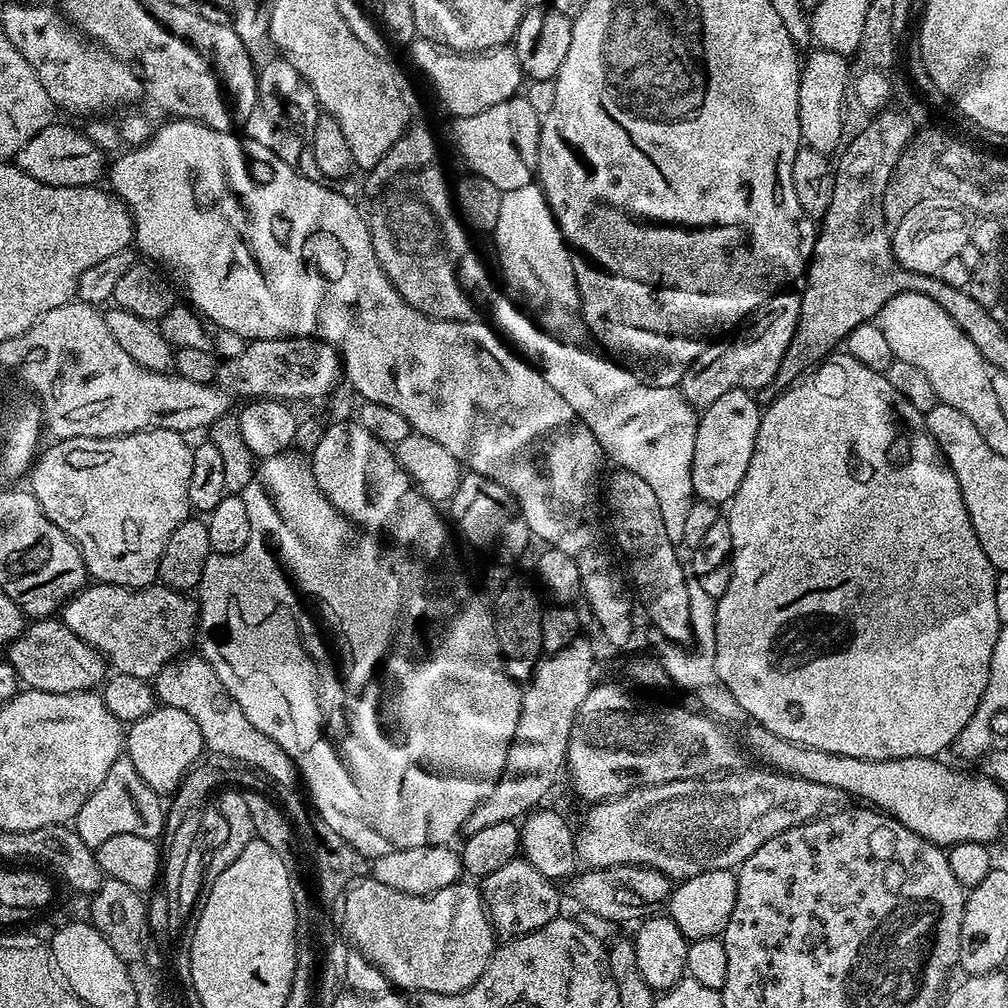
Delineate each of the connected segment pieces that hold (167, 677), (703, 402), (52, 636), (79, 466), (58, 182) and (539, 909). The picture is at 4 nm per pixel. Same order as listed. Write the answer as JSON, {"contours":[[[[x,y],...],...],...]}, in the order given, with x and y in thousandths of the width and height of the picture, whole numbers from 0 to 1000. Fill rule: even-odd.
{"contours":[[[[180,649],[174,655],[167,656],[163,664],[154,671],[153,682],[156,695],[162,701],[185,704],[185,708],[192,712],[196,724],[200,724],[202,740],[207,747],[210,745],[214,750],[223,750],[224,753],[235,754],[246,762],[255,762],[260,769],[267,770],[272,777],[279,778],[282,782],[290,782],[296,778],[294,757],[280,744],[280,740],[248,720],[248,712],[240,708],[240,700],[236,700],[236,696],[228,692],[216,669],[212,669],[201,651]]],[[[786,288],[771,289],[759,302],[752,304],[729,328],[703,341],[700,347],[696,347],[696,351],[692,351],[692,355],[688,355],[685,367],[681,367],[673,382],[675,390],[679,392],[681,399],[685,399],[687,405],[691,407],[703,405],[708,399],[712,399],[712,395],[716,395],[716,391],[729,385],[749,387],[765,382],[766,376],[772,371],[772,363],[780,351],[780,343],[784,343],[784,335],[788,335],[794,314],[794,290],[782,289]]],[[[43,612],[31,616],[6,645],[6,654],[14,661],[21,678],[31,686],[71,688],[90,686],[104,672],[105,657],[94,643],[81,637],[63,616]]],[[[146,425],[109,435],[78,433],[56,437],[36,452],[30,467],[31,490],[46,514],[75,539],[92,576],[122,583],[145,583],[156,578],[165,534],[188,512],[187,487],[191,441],[183,437],[186,436],[173,427]]],[[[53,121],[50,125],[46,125],[42,129],[38,129],[38,133],[34,133],[34,137],[30,137],[30,141],[26,141],[26,145],[22,145],[22,149],[18,149],[18,153],[14,156],[16,166],[20,167],[26,173],[30,173],[30,177],[38,177],[38,181],[46,181],[50,185],[69,185],[70,187],[82,187],[91,185],[96,182],[95,179],[104,174],[105,171],[105,151],[98,147],[94,138],[82,135],[75,127],[66,127],[60,121]]],[[[519,851],[502,855],[502,859],[490,863],[490,867],[482,867],[475,874],[474,880],[493,930],[521,929],[557,908],[556,885],[552,882],[555,880]]]]}

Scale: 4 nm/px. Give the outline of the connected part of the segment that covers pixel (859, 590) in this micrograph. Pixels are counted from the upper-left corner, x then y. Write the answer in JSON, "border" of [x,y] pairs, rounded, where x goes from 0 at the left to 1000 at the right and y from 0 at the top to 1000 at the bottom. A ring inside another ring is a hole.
{"border":[[[826,351],[820,357],[810,362],[789,381],[777,386],[770,396],[757,406],[752,435],[748,435],[748,450],[744,450],[744,462],[740,462],[740,474],[736,474],[736,482],[728,489],[721,501],[720,515],[724,522],[726,535],[726,572],[724,581],[720,581],[720,589],[712,592],[710,597],[710,664],[712,673],[732,692],[732,698],[738,704],[738,710],[756,719],[760,724],[772,728],[772,732],[780,732],[789,738],[804,740],[812,744],[819,744],[827,748],[839,748],[843,752],[859,752],[860,754],[890,754],[891,752],[911,752],[912,750],[934,749],[936,742],[943,743],[948,737],[950,728],[954,728],[954,720],[966,712],[966,704],[970,704],[970,696],[974,696],[974,688],[982,673],[982,655],[986,649],[986,637],[990,637],[991,614],[987,600],[987,573],[989,566],[984,563],[982,554],[978,554],[978,546],[974,546],[974,538],[970,538],[970,530],[966,530],[966,522],[962,518],[962,510],[958,506],[958,498],[954,494],[954,486],[950,482],[950,474],[946,474],[944,464],[933,450],[932,442],[917,423],[917,410],[911,408],[887,383],[883,383],[880,372],[863,367],[855,359],[840,351]]]}

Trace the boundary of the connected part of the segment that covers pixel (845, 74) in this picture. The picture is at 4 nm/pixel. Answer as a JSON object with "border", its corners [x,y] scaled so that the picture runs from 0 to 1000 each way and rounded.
{"border":[[[811,47],[809,51],[801,53],[803,56],[800,56],[794,69],[792,89],[794,137],[797,146],[823,155],[834,146],[833,138],[839,127],[837,94],[840,96],[843,91],[843,60],[842,57],[827,53],[823,49]]]}

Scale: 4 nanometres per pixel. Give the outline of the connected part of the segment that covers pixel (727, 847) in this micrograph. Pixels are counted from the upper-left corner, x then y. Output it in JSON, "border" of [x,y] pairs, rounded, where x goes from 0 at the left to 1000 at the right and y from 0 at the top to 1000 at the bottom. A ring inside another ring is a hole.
{"border":[[[738,760],[717,768],[660,778],[638,778],[636,782],[626,782],[616,790],[588,797],[584,801],[587,803],[583,806],[583,818],[570,826],[571,846],[583,861],[639,857],[674,875],[700,863],[729,863],[744,851],[744,847],[748,847],[748,843],[752,843],[752,839],[756,839],[756,835],[764,835],[764,831],[788,819],[813,812],[839,794],[838,788],[827,784],[827,780],[815,780],[815,776],[800,776],[795,770],[780,770],[758,760],[751,761]]]}

